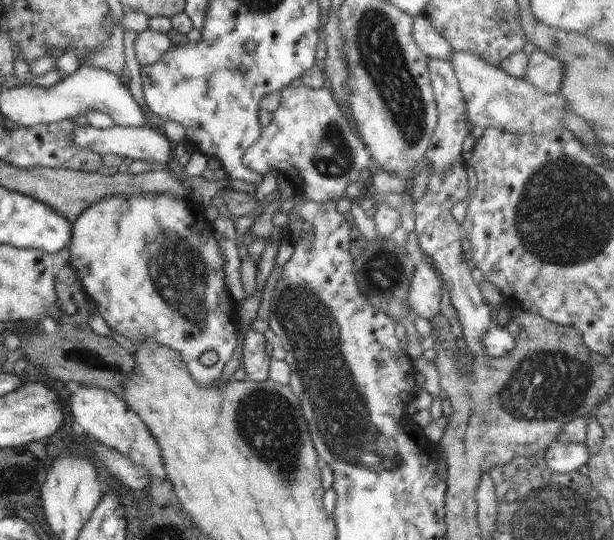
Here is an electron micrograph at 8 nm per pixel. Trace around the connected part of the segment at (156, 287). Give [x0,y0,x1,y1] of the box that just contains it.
[68,193,239,386]

